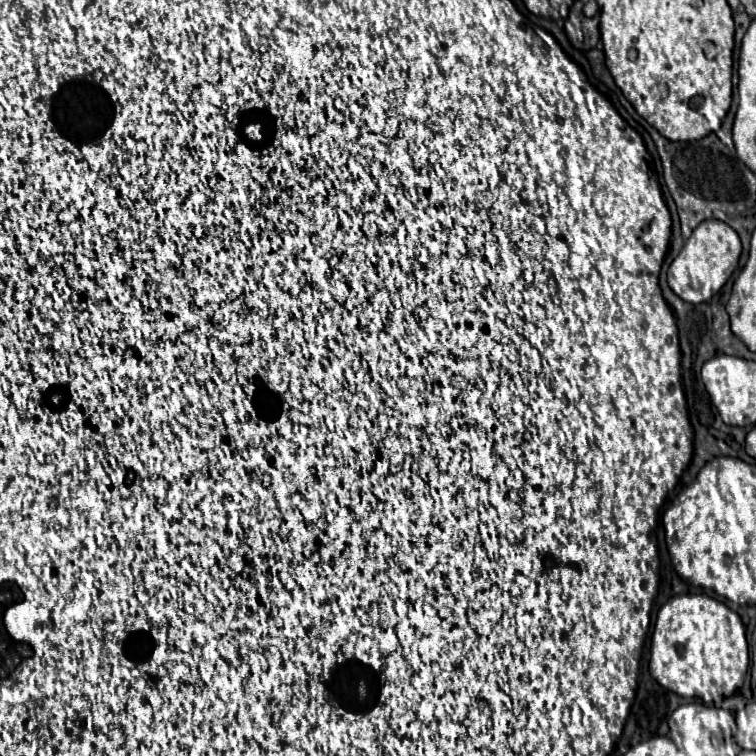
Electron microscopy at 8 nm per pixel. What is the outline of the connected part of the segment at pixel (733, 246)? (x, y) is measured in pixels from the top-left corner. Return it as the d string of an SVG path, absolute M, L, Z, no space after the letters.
M709 219L703 221L689 237L689 241L683 245L681 253L675 257L675 261L669 267L667 281L669 287L677 297L681 297L687 303L705 303L709 301L733 275L733 271L739 265L739 255L741 255L741 241L739 235L729 229L723 221Z

